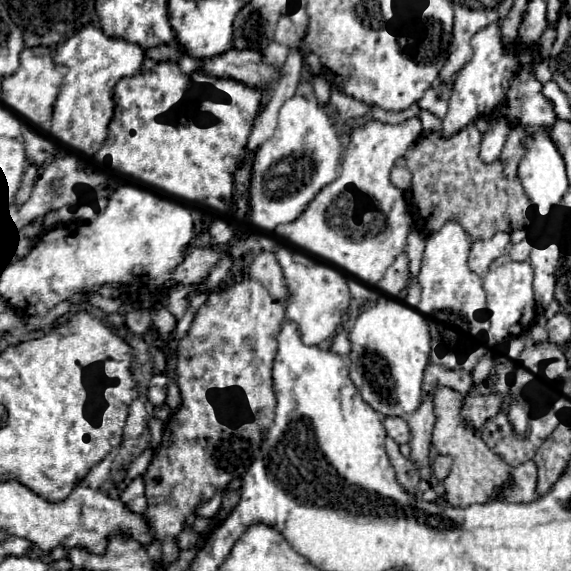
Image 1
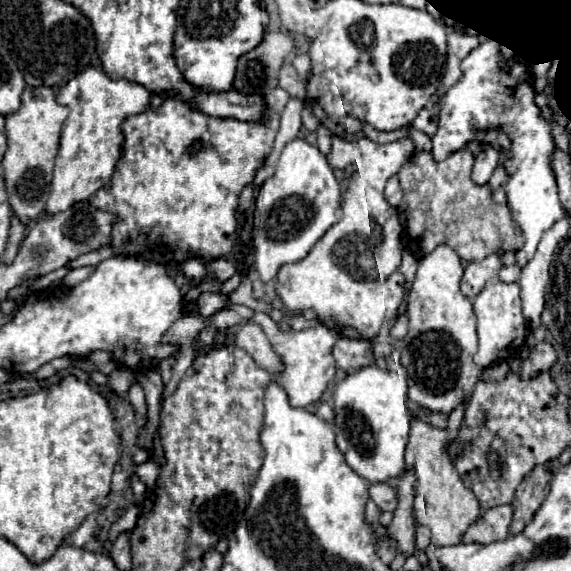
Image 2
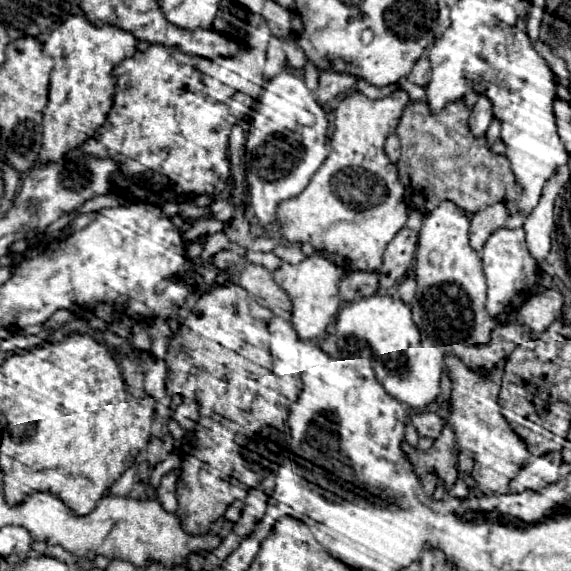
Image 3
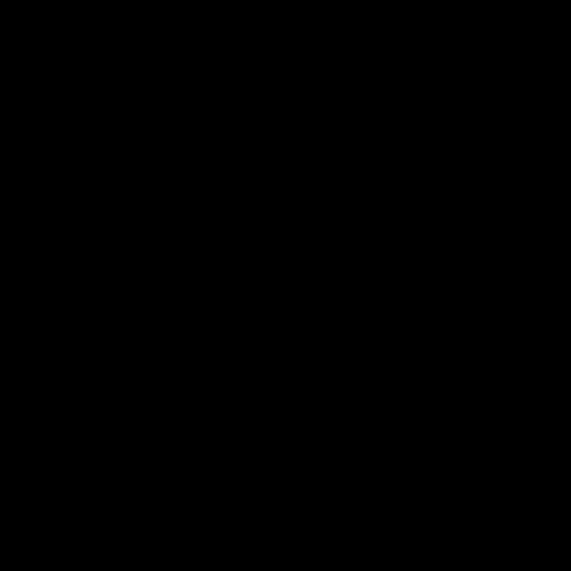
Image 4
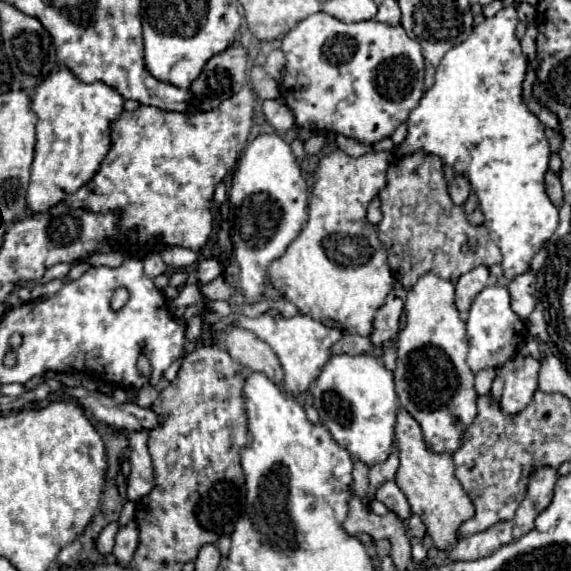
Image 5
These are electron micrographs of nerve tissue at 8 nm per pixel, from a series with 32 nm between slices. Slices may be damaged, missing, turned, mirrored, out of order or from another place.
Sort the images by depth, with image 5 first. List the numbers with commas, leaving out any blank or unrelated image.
5, 3, 2, 1

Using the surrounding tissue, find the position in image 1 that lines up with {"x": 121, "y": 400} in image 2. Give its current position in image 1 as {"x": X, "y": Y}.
{"x": 134, "y": 341}

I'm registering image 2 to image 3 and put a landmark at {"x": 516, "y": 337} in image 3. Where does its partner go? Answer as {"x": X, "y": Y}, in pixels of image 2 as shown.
{"x": 503, "y": 390}

